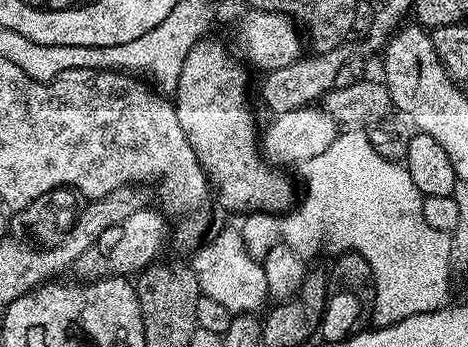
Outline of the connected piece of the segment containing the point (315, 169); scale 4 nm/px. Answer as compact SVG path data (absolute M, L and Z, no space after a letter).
M340 131L333 146L303 161L301 171L301 199L297 207L280 217L280 226L276 217L267 212L254 211L246 217L247 225L242 225L241 231L251 256L266 256L289 232L325 232L323 228L317 230L317 224L347 222L351 226L347 232L377 238L371 246L379 248L379 277L373 281L373 311L369 316L375 328L388 328L405 318L413 318L413 314L436 312L452 299L450 235L433 230L425 222L423 196L413 186L406 167L381 158L373 150L366 131Z

